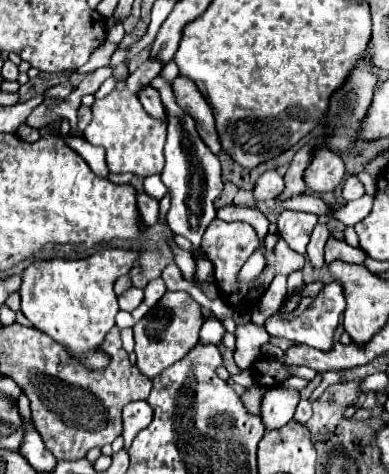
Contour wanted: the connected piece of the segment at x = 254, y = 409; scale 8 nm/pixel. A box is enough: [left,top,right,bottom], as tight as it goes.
[241,385,263,415]

